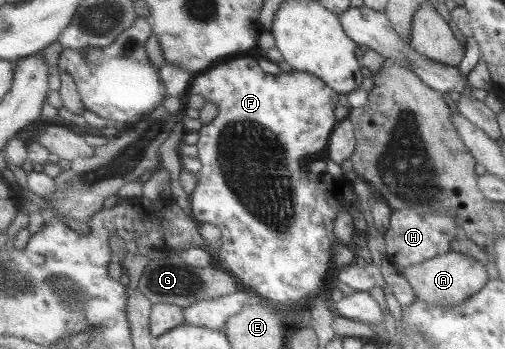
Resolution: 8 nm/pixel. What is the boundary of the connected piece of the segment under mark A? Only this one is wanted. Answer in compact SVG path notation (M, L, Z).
M451 250L440 257L432 257L416 265L408 265L401 271L411 285L416 299L439 306L454 307L466 297L470 297L472 293L476 293L488 281L485 264L476 261L470 255Z

